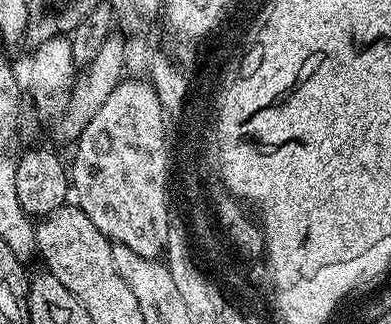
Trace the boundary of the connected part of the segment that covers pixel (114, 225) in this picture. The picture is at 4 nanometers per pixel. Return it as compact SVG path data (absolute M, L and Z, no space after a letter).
M127 77L125 80L118 82L116 88L112 88L112 96L108 96L108 100L104 100L104 104L100 104L100 112L96 112L96 116L92 116L90 123L84 127L81 134L76 139L78 147L74 150L74 166L69 167L68 177L72 183L72 194L76 199L76 205L92 220L92 224L96 224L96 228L100 228L100 232L109 238L111 243L119 246L127 246L132 252L136 252L145 258L157 259L163 253L166 237L172 225L170 219L170 207L172 200L166 195L162 195L163 171L164 171L164 155L163 155L163 139L162 124L159 121L158 103L155 102L154 94L150 92L148 86L149 81L140 80L138 78Z

